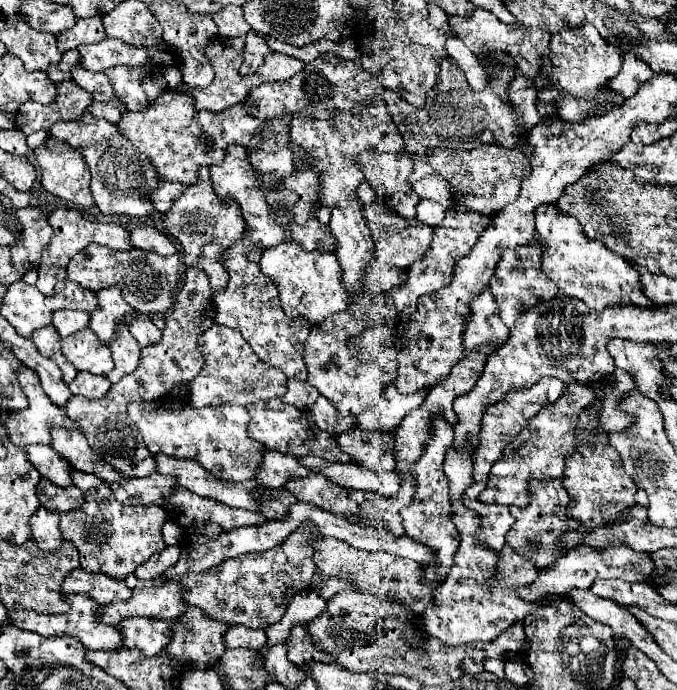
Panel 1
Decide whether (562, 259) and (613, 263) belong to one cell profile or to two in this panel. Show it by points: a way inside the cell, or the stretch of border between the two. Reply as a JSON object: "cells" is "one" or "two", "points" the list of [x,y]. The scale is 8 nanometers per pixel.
{"cells":"one","points":[[604,259]]}

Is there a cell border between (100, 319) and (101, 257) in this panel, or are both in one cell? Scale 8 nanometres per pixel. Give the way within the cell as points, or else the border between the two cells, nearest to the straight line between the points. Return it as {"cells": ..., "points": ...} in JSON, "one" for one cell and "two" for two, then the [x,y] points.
{"cells":"two","points":[[96,293],[105,288],[117,287],[121,291],[121,294],[124,296],[124,299],[131,305],[131,308],[133,308],[135,314]]}

